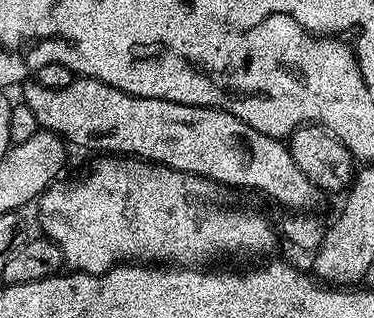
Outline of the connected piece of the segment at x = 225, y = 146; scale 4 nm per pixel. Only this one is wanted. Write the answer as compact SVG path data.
M76 76L69 87L54 89L43 87L37 80L22 86L22 104L37 115L40 130L55 133L64 141L79 149L96 149L99 155L126 155L140 161L152 161L154 165L164 165L182 173L192 173L194 177L203 177L220 187L232 185L235 189L252 189L255 193L264 193L272 197L279 205L285 205L289 211L307 211L319 201L321 191L301 172L301 167L293 163L290 148L280 138L261 135L249 123L237 119L224 109L214 109L204 105L186 105L173 103L169 99L149 99L129 95L109 83L101 83L92 77Z

